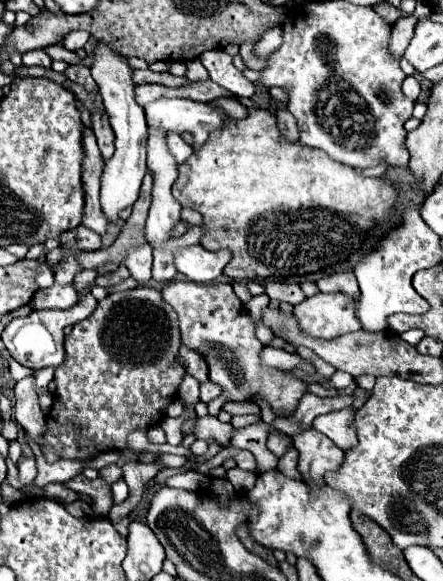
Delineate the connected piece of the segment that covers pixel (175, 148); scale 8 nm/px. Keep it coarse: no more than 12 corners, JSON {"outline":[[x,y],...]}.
{"outline":[[169,133],[167,144],[177,164],[185,162],[193,148],[178,133]]}

